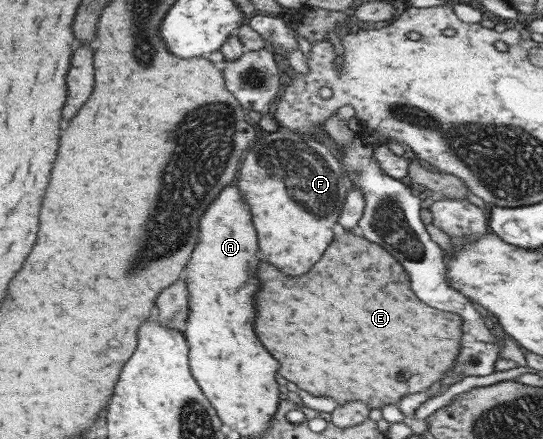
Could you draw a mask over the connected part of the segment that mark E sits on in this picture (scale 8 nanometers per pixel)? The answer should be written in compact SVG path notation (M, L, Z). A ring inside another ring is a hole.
M345 231L345 235L337 235L335 243L327 249L327 255L323 255L323 259L307 273L301 277L287 277L285 273L281 273L275 265L263 261L259 267L259 277L261 277L261 291L257 293L257 321L255 321L255 331L259 335L259 339L263 339L263 345L281 361L281 375L287 377L289 381L297 383L299 389L305 390L311 395L325 395L331 397L337 405L345 404L351 399L361 399L372 408L380 409L385 404L393 403L398 405L401 398L407 394L415 392L425 392L435 386L440 380L446 377L448 371L455 366L455 360L459 357L462 349L462 341L466 338L461 325L463 319L459 315L451 315L445 311L437 311L433 307L429 307L427 303L423 303L411 289L411 281L409 281L409 273L403 269L403 265L379 243L369 241L363 235L357 235L353 231ZM277 313L295 313L295 323L287 321L289 315L277 315ZM277 319L279 323L287 321L287 325L291 323L291 327L281 327L277 329Z

